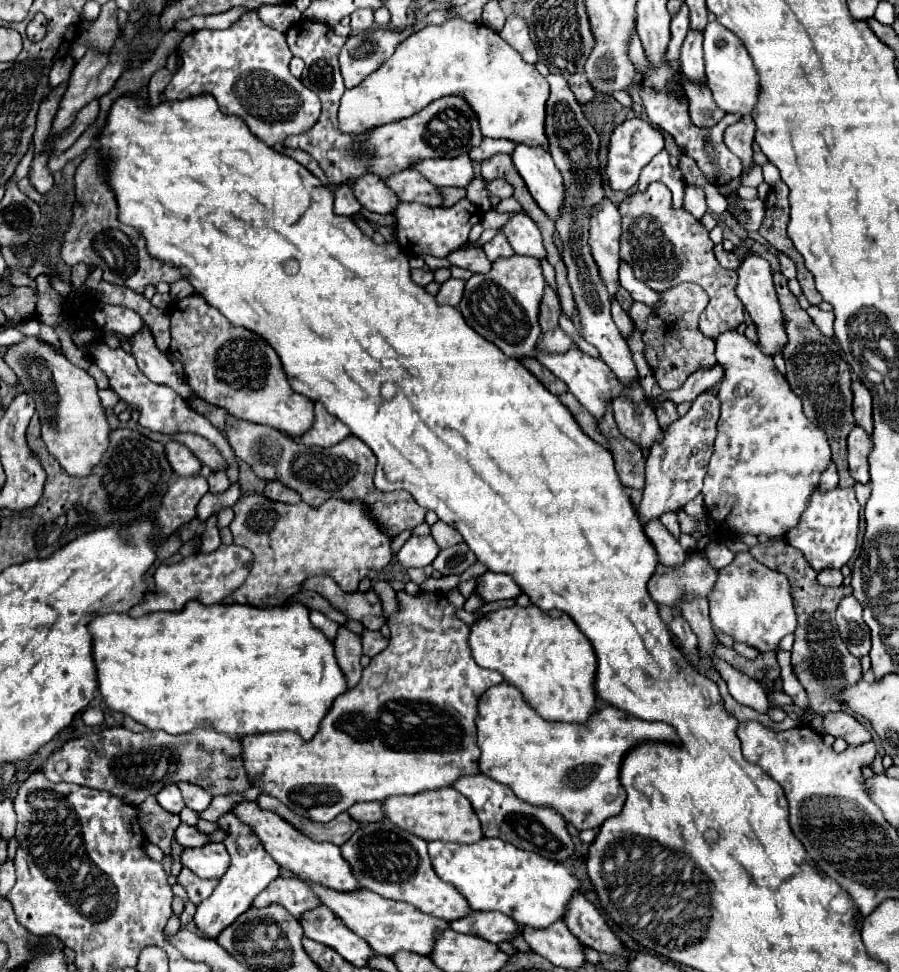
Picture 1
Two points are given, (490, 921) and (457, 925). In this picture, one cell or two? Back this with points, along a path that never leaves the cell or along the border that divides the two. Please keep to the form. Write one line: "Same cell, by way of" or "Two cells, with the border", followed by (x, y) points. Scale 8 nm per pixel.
Same cell, by way of (471, 918)

